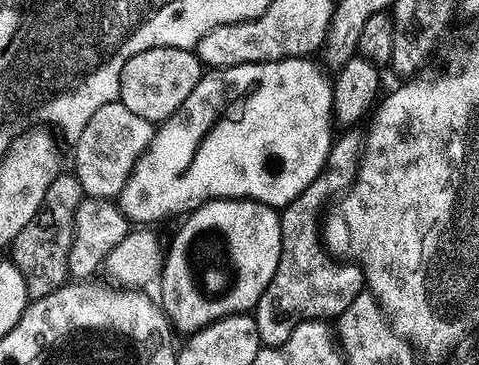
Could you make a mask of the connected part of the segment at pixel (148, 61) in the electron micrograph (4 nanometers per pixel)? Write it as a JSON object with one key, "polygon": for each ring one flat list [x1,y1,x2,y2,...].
{"polygon":[[153,47,136,53,136,57,128,57,124,61,124,69,120,69,120,89,118,102,128,105,132,113,144,117,144,121,160,125,184,101,188,101,188,93,196,89,202,80,204,64,198,60,197,54,188,47]]}

